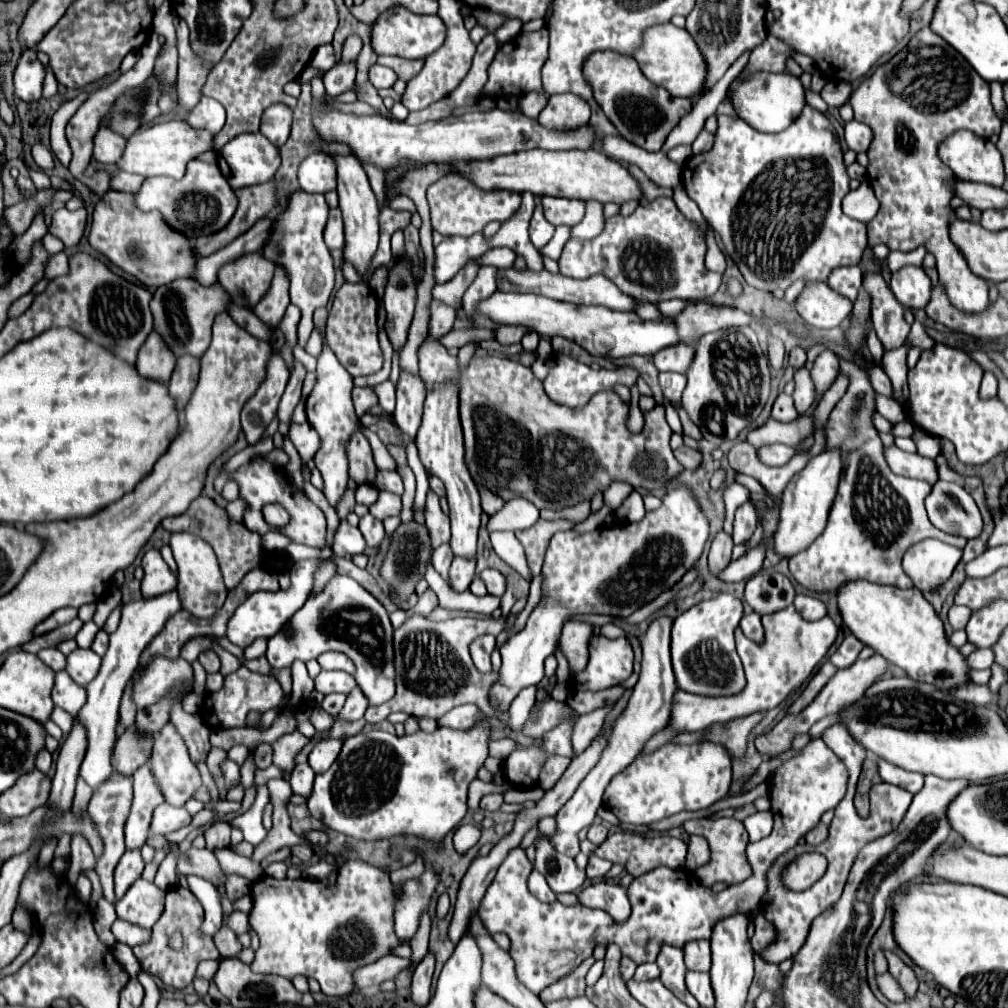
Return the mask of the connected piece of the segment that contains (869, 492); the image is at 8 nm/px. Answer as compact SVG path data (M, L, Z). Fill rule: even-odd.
M840 361L840 373L846 373L850 377L850 385L848 385L848 393L838 401L838 405L832 409L832 413L828 417L826 447L842 447L842 451L846 453L846 467L840 477L838 495L830 509L826 529L804 551L790 557L790 573L802 587L806 587L810 591L832 591L848 581L858 581L858 579L866 579L866 581L872 581L878 585L894 585L900 589L910 589L912 581L908 579L908 575L904 573L904 569L900 565L902 555L910 545L932 537L932 539L940 539L944 543L952 543L954 547L962 549L966 545L966 539L942 533L928 521L928 515L924 509L924 499L932 491L930 483L924 483L920 479L900 477L888 469L888 463L886 463L884 451L882 451L884 445L878 437L878 431L872 425L874 389L868 381L866 371L854 363Z

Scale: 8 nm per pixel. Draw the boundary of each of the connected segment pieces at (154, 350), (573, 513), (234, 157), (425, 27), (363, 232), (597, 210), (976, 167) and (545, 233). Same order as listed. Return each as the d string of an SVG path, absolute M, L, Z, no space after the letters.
M152 331L144 347L140 347L140 355L136 361L138 375L152 381L166 383L174 371L174 365L176 365L176 357L170 353L166 343L160 339L160 335Z
M584 499L580 503L576 503L574 507L564 507L560 511L550 511L550 509L542 509L540 517L542 519L570 519L570 521L584 521L590 515L590 501Z
M262 133L238 135L218 151L218 167L236 189L270 181L278 165L278 149Z
M394 7L380 15L372 27L372 47L378 55L398 55L404 59L426 59L444 45L446 25L438 15L414 15L408 9Z
M332 155L336 161L336 179L338 179L338 197L340 197L340 209L344 217L344 233L346 233L346 247L344 247L344 259L350 261L358 271L364 271L378 247L378 203L374 197L374 191L370 187L368 175L362 167L362 163L354 155Z
M586 203L586 215L584 219L572 227L572 237L578 239L594 239L596 235L600 235L600 231L604 229L604 219L602 219L602 203Z
M956 131L940 145L940 159L962 181L1002 187L1006 181L1002 155L994 143L970 131Z
M536 195L534 199L536 199L536 207L534 207L534 215L530 219L530 241L534 243L536 249L540 249L540 247L544 247L552 239L554 225L544 219L542 205L538 203L538 201L542 201L542 195Z

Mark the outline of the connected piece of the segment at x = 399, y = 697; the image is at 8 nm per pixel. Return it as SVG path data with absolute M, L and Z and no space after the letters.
M408 615L408 619L394 629L394 667L396 667L396 695L378 705L368 707L364 719L368 723L380 723L390 713L402 711L412 717L428 717L440 719L450 709L474 703L478 705L486 717L496 719L504 725L510 723L510 713L500 713L488 701L492 683L496 683L498 673L478 673L470 659L470 643L484 633L500 633L504 629L504 619L474 619L474 617L458 617L450 621L428 621L422 615Z

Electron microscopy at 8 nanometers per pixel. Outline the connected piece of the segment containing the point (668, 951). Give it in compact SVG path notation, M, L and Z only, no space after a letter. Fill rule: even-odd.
M662 945L660 955L658 955L658 967L660 967L660 981L678 997L682 999L686 1005L696 1003L696 999L692 997L692 993L686 989L684 983L684 973L686 973L686 965L684 965L684 951L680 947L672 947L672 945Z

